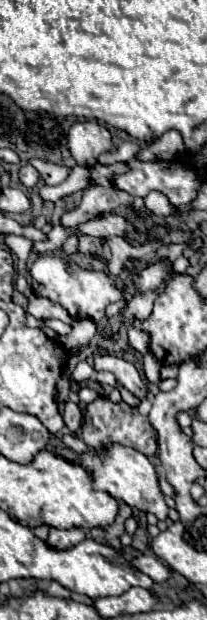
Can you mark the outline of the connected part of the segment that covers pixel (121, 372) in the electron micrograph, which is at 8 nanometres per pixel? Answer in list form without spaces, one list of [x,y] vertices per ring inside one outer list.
[[[105,354],[105,356],[95,356],[95,370],[109,370],[115,374],[117,384],[125,386],[129,392],[133,392],[137,398],[145,398],[147,396],[147,384],[141,380],[137,368],[117,356]]]

